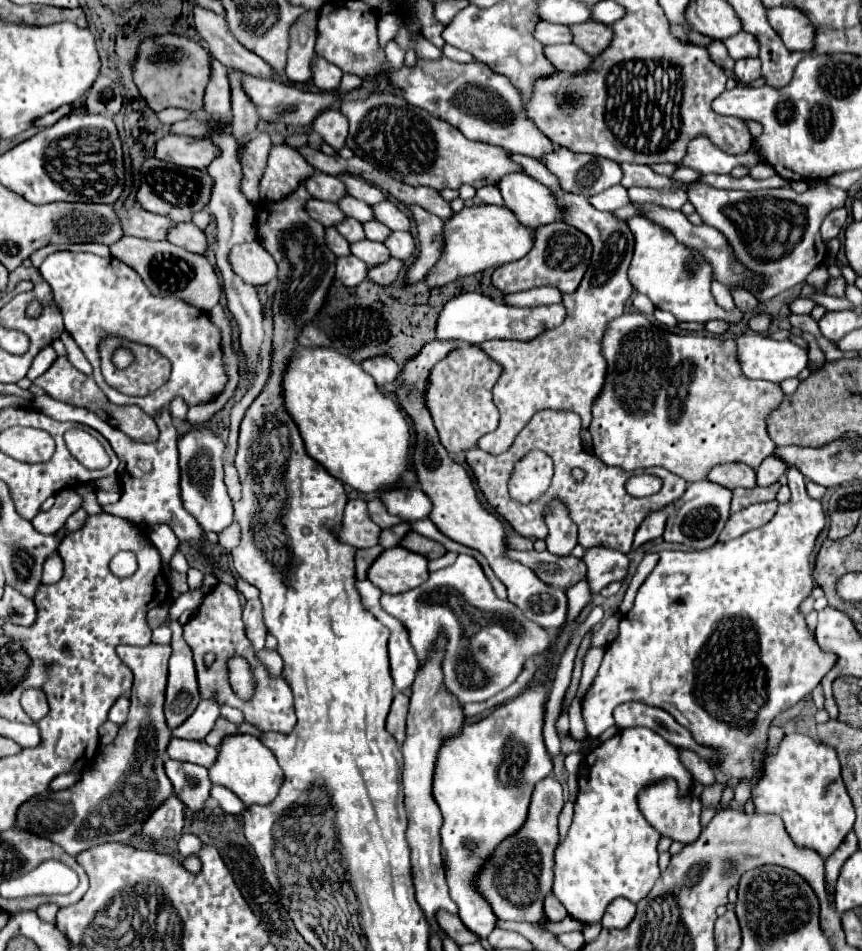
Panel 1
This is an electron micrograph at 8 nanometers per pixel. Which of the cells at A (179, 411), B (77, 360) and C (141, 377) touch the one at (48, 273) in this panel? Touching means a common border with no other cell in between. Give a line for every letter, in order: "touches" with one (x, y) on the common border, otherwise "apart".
A: touches (182, 399)
B: touches (80, 349)
C: touches (135, 343)

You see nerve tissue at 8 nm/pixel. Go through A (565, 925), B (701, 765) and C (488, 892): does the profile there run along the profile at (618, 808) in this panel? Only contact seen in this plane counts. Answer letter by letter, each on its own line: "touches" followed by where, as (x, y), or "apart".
A: touches (577, 919)
B: touches (685, 765)
C: touches (553, 868)

